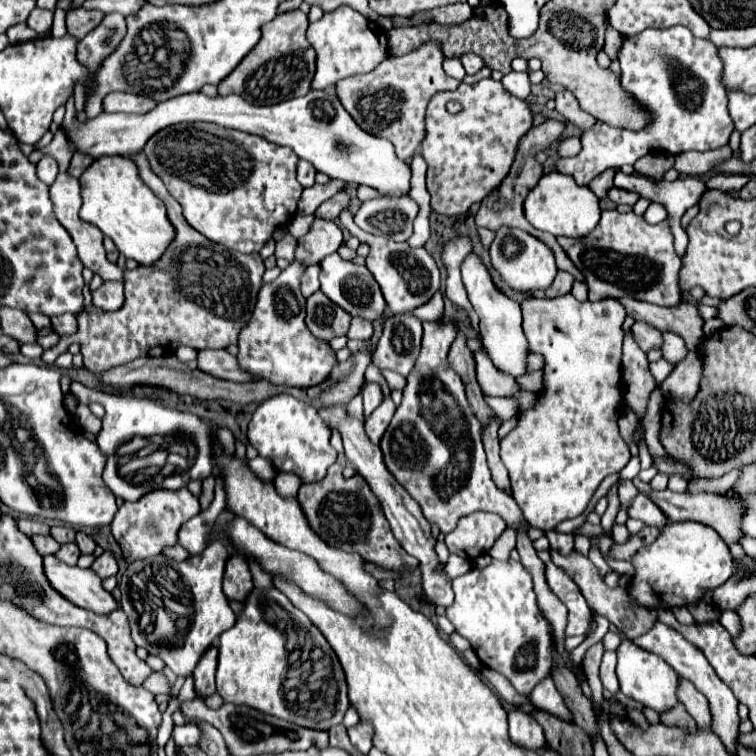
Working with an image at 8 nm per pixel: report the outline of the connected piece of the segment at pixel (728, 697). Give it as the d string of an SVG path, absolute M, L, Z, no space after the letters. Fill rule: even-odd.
M655 620L651 632L647 632L645 636L635 638L633 642L635 642L637 646L645 648L647 652L653 652L653 654L661 656L663 660L667 660L667 662L673 666L673 670L675 670L681 678L689 680L701 694L707 696L709 706L711 706L711 714L713 714L713 732L723 740L725 748L735 754L735 740L737 740L737 736L739 736L737 698L733 696L733 692L729 690L729 686L719 680L719 676L717 676L715 670L709 666L709 660L703 656L703 652L701 652L699 648L695 648L691 642L687 642L687 640L681 636L681 632L675 632L675 628L663 624L661 620Z

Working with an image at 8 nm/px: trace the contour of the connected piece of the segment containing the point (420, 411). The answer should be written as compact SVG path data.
M449 318L423 322L423 342L421 342L419 360L415 362L411 376L407 376L407 386L403 388L403 402L399 404L393 422L389 424L387 432L381 438L383 460L389 472L397 478L397 482L419 502L423 516L431 524L437 524L441 532L447 534L455 530L457 522L463 516L469 516L477 510L495 512L507 522L507 526L515 528L519 524L525 524L527 520L523 520L523 512L519 512L519 506L515 504L513 496L507 496L491 480L483 442L479 436L481 424L469 408L463 382L459 380L459 376L455 376L455 372L451 372L451 366L447 362L447 350L455 340L455 332L459 332L459 322Z

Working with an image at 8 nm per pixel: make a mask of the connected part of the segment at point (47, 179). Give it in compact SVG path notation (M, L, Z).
M43 156L39 162L37 162L37 176L39 180L43 180L47 186L51 186L55 182L55 176L57 176L57 162L51 158L51 156Z

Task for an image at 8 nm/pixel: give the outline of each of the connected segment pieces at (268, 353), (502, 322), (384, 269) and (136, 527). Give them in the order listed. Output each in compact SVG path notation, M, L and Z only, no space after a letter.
M291 262L291 266L283 270L273 282L263 284L257 294L253 316L243 326L243 332L239 332L237 362L239 368L243 368L255 380L309 388L327 380L327 376L331 376L331 368L339 364L329 342L315 340L315 336L307 332L305 300L299 290L299 276L303 270L303 264Z
M469 252L461 264L461 280L467 290L469 302L473 304L477 316L479 316L479 326L483 334L483 346L485 352L489 354L491 362L495 368L503 370L509 376L521 376L525 372L525 358L529 354L527 340L521 330L521 308L515 300L505 296L493 282L489 268L483 264L481 256L475 252Z
M357 226L351 230L351 234L371 246L371 252L369 252L365 264L371 270L371 274L375 276L375 280L383 292L383 298L387 302L387 308L393 314L411 312L417 306L429 302L433 292L439 288L439 268L437 268L435 260L427 254L425 248L409 248L407 242L395 242L391 238L373 236L373 234L363 232Z
M187 488L153 490L135 502L123 502L111 522L111 532L129 562L139 558L151 558L161 554L165 546L175 546L179 526L193 518L199 510L199 500Z

